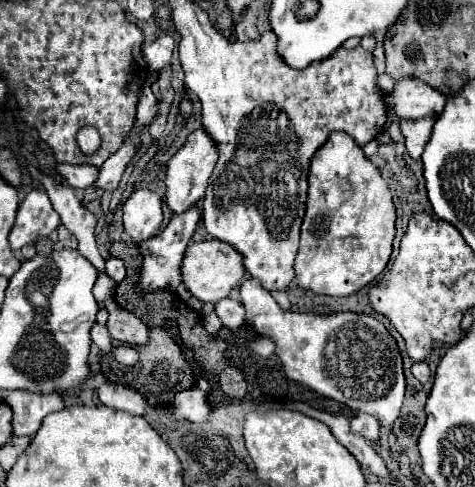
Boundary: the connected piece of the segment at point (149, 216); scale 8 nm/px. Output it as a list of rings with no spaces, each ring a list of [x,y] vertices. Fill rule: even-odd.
[[[149,189],[135,191],[123,203],[123,227],[125,233],[137,243],[143,245],[151,237],[161,231],[163,211],[161,211],[161,197]]]

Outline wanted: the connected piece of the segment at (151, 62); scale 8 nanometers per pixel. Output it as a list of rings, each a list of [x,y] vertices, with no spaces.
[[[167,35],[159,37],[153,43],[145,43],[143,45],[143,57],[145,57],[149,69],[161,71],[163,67],[167,67],[169,65],[169,55],[173,53],[173,47],[175,47],[175,41]]]

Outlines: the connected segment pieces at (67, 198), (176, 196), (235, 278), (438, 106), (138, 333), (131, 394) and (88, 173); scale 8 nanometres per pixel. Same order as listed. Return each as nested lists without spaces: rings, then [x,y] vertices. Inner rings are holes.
[[[47,179],[45,183],[45,191],[55,207],[55,211],[59,213],[63,225],[77,237],[79,247],[77,251],[87,257],[97,271],[103,271],[103,257],[97,249],[97,241],[95,241],[95,223],[97,217],[93,213],[89,213],[79,199],[75,197],[71,187],[65,187],[63,183],[55,181],[55,179]]]
[[[199,127],[187,137],[187,143],[167,163],[167,177],[165,177],[167,195],[165,197],[173,213],[187,211],[191,205],[195,205],[203,197],[215,163],[217,163],[217,145],[213,145],[213,139],[205,133],[205,129]]]
[[[211,239],[211,241],[191,243],[187,247],[185,259],[181,265],[181,275],[183,275],[183,283],[193,293],[193,297],[197,297],[203,303],[205,301],[217,303],[219,299],[229,297],[231,289],[237,287],[245,279],[245,265],[241,261],[241,253],[237,253],[237,249],[233,249],[233,245],[229,247],[227,243]]]
[[[411,77],[397,81],[397,87],[393,89],[395,111],[401,119],[437,119],[441,115],[441,109],[445,107],[445,101],[447,97],[443,93],[437,93],[423,81]]]
[[[107,301],[105,307],[109,311],[107,329],[111,333],[111,339],[117,339],[127,345],[147,343],[147,327],[141,323],[139,317],[135,317],[131,311],[117,307],[113,301]]]
[[[101,385],[99,399],[103,405],[119,411],[127,411],[131,415],[145,415],[147,409],[151,409],[149,401],[143,399],[139,393],[127,387],[115,387],[115,385]]]
[[[57,165],[57,169],[67,179],[67,183],[73,185],[73,187],[85,189],[95,181],[95,167],[93,165],[77,165],[77,167]]]

